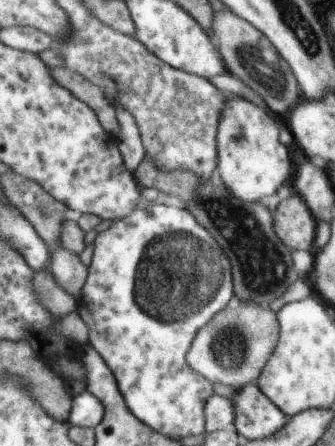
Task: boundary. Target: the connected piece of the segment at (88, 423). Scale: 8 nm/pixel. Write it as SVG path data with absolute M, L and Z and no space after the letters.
M89 390L79 396L74 396L71 404L73 406L69 410L67 421L72 426L95 429L105 418L104 402L101 402L101 399Z

